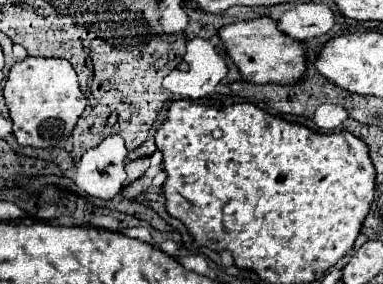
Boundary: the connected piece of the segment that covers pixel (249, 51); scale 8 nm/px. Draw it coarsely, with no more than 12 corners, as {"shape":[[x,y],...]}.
{"shape":[[269,17],[219,29],[249,83],[293,83],[305,51]]}

